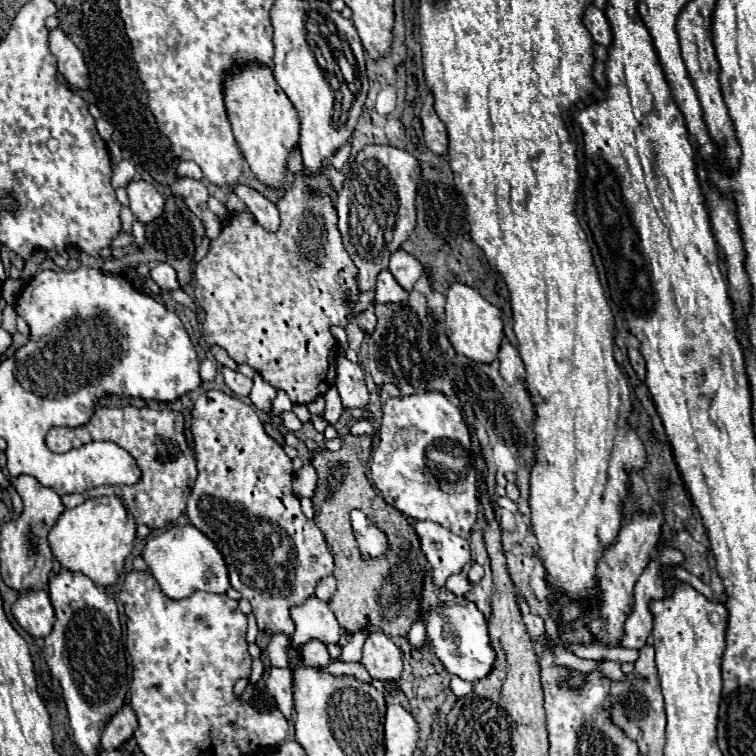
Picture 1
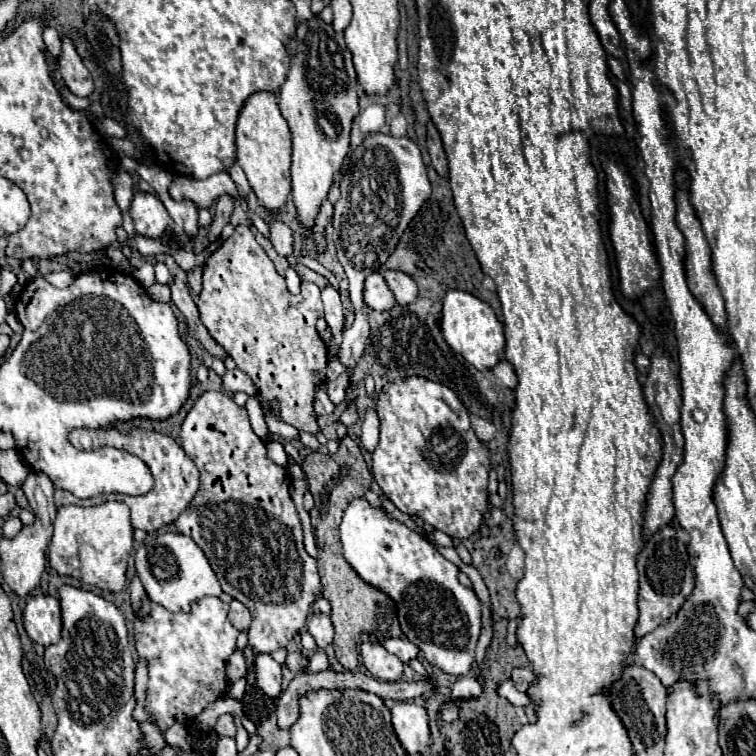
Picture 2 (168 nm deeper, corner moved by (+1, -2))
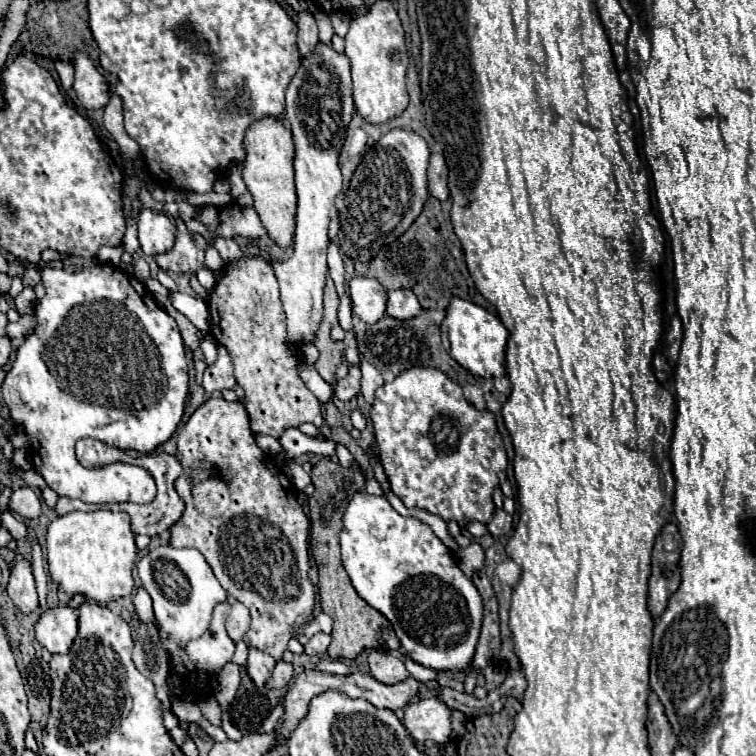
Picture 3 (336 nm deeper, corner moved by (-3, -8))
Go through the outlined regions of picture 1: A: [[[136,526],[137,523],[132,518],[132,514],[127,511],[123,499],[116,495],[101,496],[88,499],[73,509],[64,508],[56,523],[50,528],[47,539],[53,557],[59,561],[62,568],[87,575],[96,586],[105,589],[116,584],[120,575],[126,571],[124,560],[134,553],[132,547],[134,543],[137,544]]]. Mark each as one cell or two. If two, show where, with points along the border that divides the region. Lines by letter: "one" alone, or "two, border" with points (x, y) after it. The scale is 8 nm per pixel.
A: one

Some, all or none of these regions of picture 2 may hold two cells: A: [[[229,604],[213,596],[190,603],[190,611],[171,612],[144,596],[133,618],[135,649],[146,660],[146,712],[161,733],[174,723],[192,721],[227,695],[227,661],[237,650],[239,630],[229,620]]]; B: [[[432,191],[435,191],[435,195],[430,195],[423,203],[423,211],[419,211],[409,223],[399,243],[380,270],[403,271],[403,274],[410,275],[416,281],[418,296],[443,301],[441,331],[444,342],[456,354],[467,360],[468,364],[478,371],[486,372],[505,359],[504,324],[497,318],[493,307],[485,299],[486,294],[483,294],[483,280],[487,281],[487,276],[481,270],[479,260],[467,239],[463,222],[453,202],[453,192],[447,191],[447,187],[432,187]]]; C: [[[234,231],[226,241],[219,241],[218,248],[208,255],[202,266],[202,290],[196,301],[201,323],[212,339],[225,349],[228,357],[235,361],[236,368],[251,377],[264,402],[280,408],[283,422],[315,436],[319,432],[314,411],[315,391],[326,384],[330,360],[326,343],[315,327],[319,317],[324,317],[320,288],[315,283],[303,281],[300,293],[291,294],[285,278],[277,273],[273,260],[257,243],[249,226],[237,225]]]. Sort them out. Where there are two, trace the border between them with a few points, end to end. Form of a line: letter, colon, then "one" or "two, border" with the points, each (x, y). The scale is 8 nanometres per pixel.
A: one
B: two, border (484, 299), (466, 290), (454, 288), (450, 289), (443, 296), (442, 300)
C: one

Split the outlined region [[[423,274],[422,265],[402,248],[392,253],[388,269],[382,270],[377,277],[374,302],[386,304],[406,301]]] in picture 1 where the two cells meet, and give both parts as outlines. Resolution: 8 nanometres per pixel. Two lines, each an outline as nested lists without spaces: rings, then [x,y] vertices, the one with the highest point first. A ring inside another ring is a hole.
[[[402,248],[392,253],[389,259],[389,273],[405,292],[413,291],[413,287],[424,274],[424,268],[412,255],[405,253]]]
[[[389,269],[380,272],[375,286],[375,303],[400,303],[406,301],[408,297],[409,292],[401,289],[400,284],[396,282],[392,273],[389,273]]]

